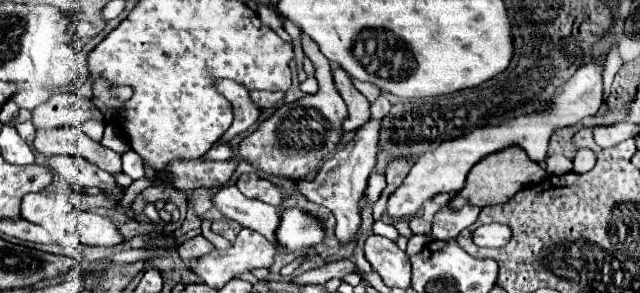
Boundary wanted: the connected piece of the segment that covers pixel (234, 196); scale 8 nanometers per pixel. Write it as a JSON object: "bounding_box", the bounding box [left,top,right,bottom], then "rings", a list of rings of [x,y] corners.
{"bounding_box":[212,186,288,254],"rings":[[[236,186],[220,188],[218,194],[212,196],[212,200],[214,206],[220,212],[224,212],[230,220],[236,220],[242,226],[260,232],[270,244],[274,244],[274,248],[280,254],[288,254],[286,250],[282,250],[282,246],[278,246],[278,242],[274,242],[274,230],[278,230],[280,210],[276,210],[266,202],[246,198]]]}

